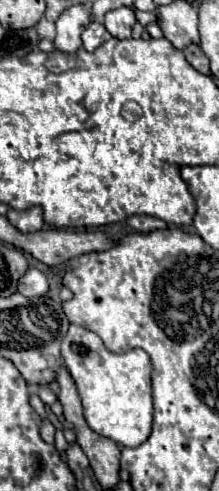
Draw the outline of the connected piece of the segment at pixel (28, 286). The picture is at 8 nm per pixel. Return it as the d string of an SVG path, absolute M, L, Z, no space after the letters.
M29 269L21 281L19 281L19 293L33 299L33 297L41 297L45 295L49 289L49 283L47 283L47 277L39 271L39 269Z

